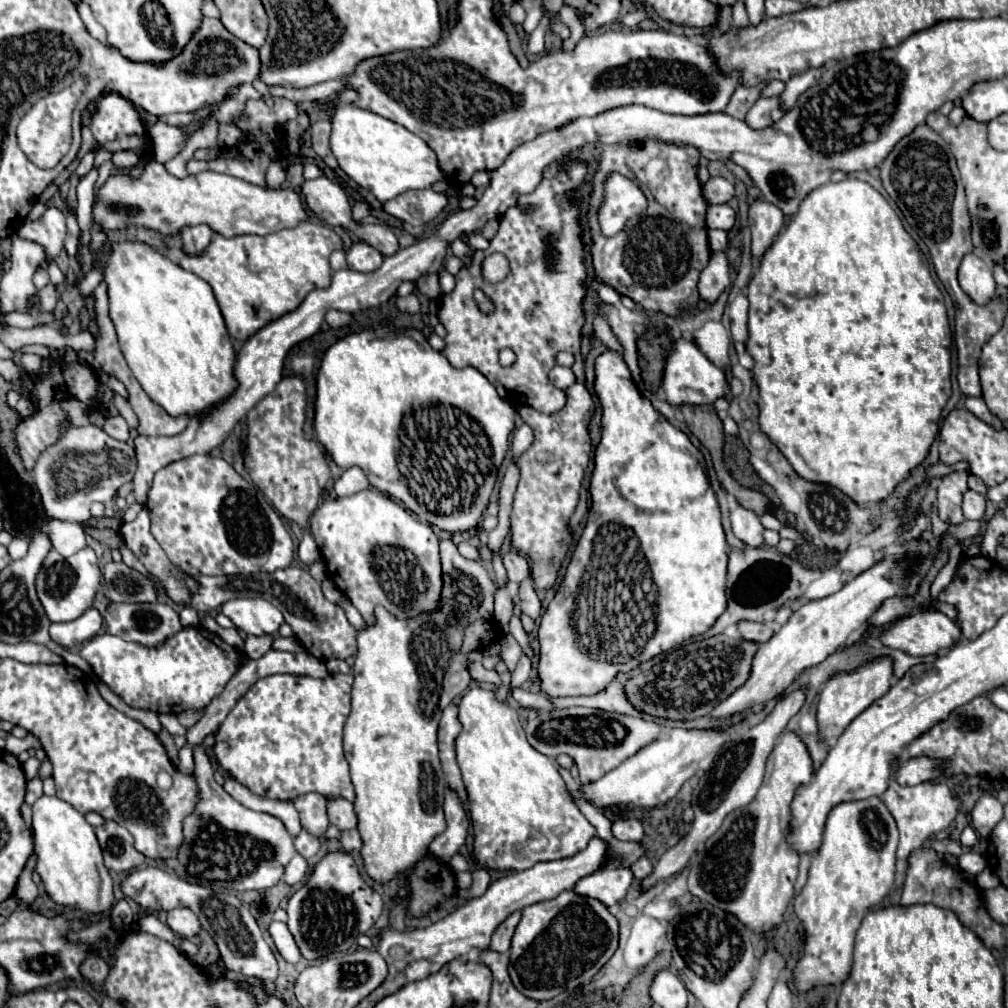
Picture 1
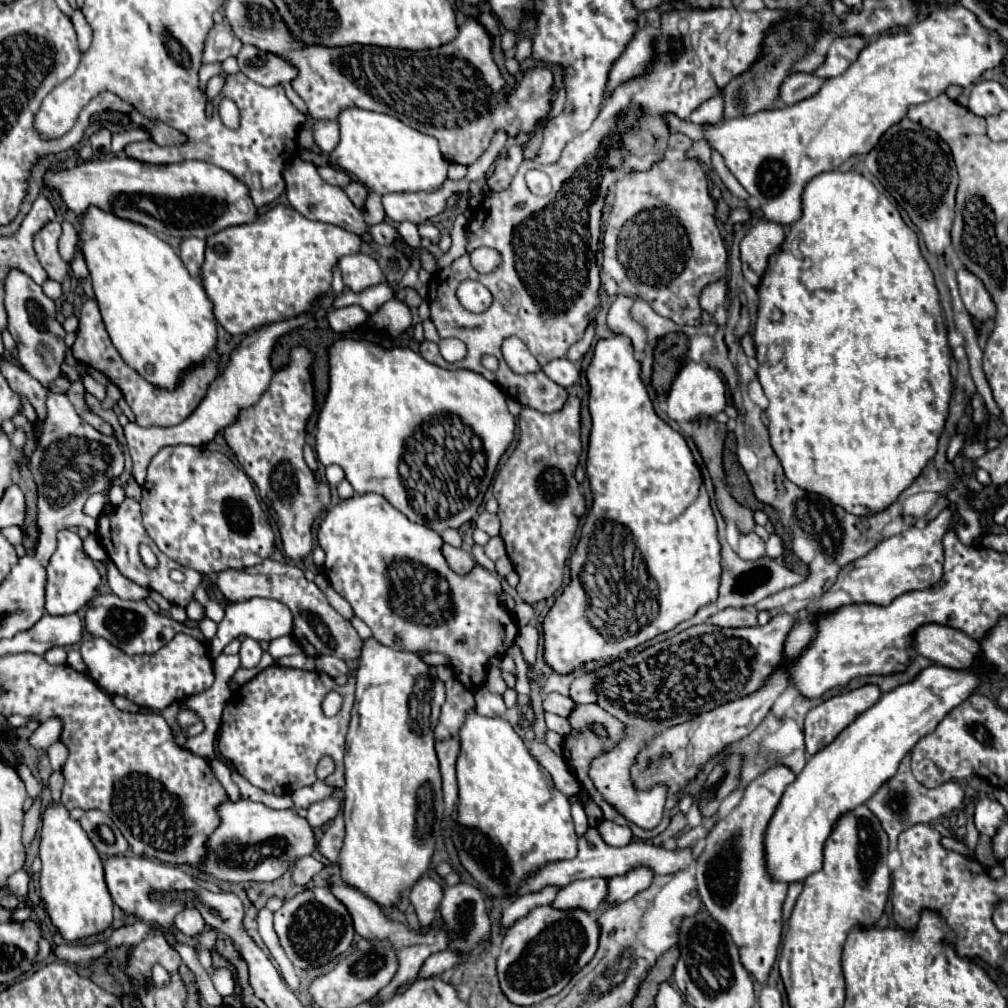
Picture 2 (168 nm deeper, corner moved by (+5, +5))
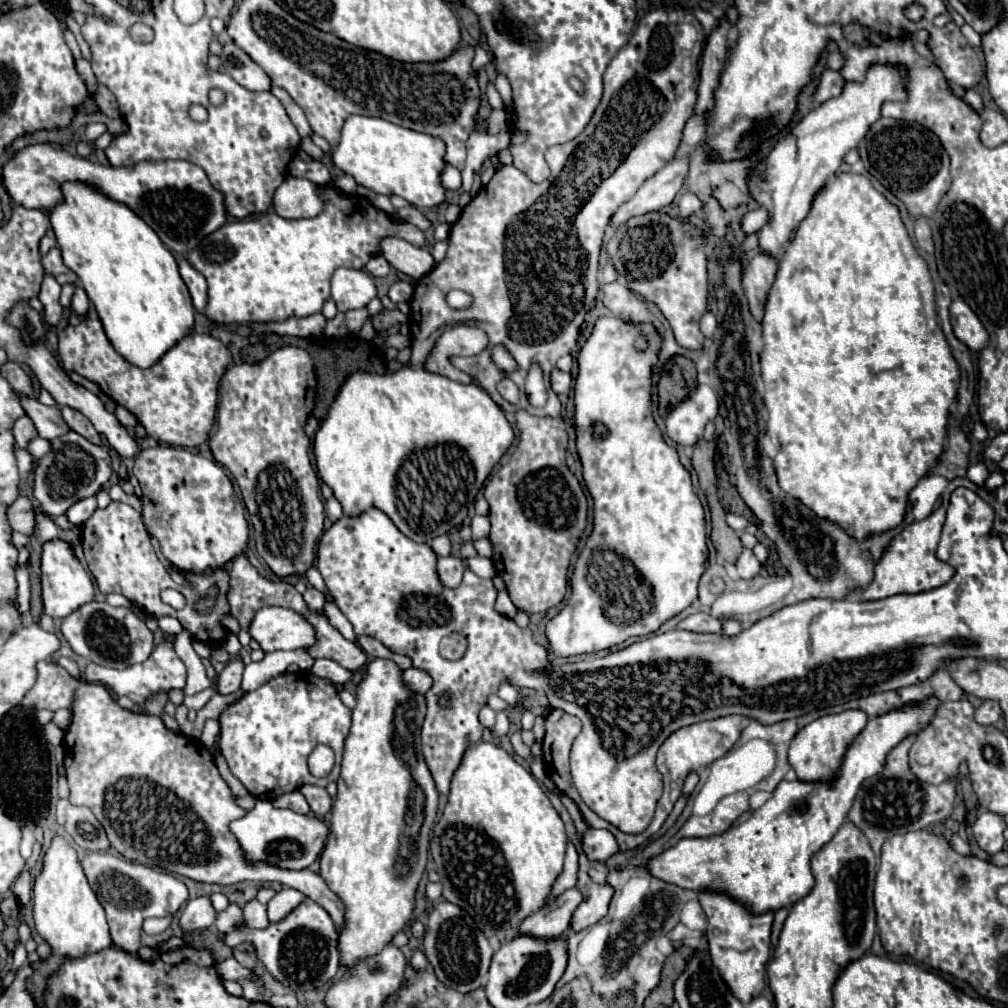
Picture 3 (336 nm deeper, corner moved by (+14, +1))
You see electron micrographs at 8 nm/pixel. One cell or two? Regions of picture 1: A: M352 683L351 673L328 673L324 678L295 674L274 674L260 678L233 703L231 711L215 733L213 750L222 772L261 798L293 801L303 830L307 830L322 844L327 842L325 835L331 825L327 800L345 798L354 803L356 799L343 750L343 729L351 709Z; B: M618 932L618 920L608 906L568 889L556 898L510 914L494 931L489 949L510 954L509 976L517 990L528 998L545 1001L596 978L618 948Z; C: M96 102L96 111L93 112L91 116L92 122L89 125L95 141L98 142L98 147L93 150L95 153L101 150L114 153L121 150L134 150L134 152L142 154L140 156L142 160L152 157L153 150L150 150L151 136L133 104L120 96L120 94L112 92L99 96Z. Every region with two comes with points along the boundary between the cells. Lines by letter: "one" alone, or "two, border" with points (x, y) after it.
A: two, border (327, 799), (320, 793), (308, 792), (292, 800)
B: two, border (521, 911), (519, 922), (515, 926), (511, 937), (509, 952)
C: one

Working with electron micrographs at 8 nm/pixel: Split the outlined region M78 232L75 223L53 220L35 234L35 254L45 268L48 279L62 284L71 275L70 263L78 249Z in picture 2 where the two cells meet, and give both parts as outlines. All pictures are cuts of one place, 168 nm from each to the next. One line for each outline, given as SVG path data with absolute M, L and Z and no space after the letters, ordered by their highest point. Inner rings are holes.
M59 219L53 220L39 233L35 234L35 254L45 268L48 279L62 284L68 275L71 275L70 264L66 263L58 251L58 242L62 232L62 224Z
M61 219L62 232L58 242L58 251L68 264L72 263L78 249L78 232L75 223L67 223Z

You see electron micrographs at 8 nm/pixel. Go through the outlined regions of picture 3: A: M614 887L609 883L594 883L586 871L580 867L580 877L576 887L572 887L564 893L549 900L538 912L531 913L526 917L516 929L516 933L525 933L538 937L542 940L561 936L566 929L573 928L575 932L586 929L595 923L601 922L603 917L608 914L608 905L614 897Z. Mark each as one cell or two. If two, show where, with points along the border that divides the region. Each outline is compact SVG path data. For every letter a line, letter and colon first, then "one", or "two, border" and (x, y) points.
A: two, border (577, 885), (582, 900), (573, 912), (570, 921), (571, 927)

